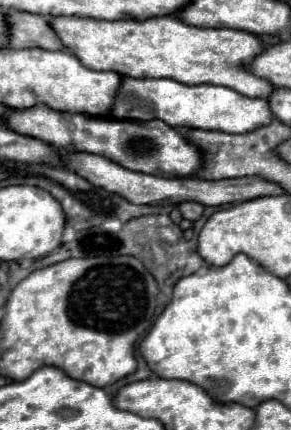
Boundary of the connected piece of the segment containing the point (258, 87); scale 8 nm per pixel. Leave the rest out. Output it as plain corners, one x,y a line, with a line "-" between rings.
51,16
49,26
57,32
61,44
73,56
77,56
79,62
89,70
111,70
131,78
171,78
183,84
221,84
251,98
267,98
275,90
271,88
271,84
267,84
267,80
259,80
257,76
251,76
251,72
243,72
243,68
239,68
239,60
251,60
251,56
259,52
261,42
257,40
257,36
249,32
231,30
231,28
191,28
189,24
175,20
175,16
157,16
147,20
115,20
115,22
81,18
81,16

